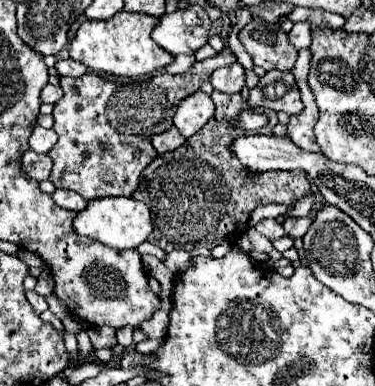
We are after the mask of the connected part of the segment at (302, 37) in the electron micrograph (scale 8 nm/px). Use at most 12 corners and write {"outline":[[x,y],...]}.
{"outline":[[295,23],[289,43],[295,49],[311,45],[309,23]]}

